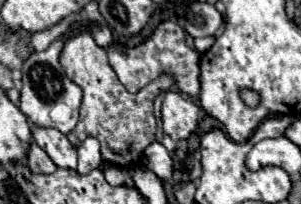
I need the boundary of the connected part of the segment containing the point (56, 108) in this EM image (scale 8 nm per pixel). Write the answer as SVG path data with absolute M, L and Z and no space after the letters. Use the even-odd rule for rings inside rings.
M75 22L69 26L69 30L59 36L47 50L43 52L35 52L31 54L25 62L23 62L23 88L21 88L21 104L19 108L25 112L25 116L35 124L35 126L41 126L41 128L57 128L59 132L63 134L69 134L75 124L77 124L77 118L79 118L79 104L81 104L81 94L77 90L77 84L71 84L71 80L67 80L67 74L63 72L61 68L61 62L59 62L59 54L61 54L61 48L63 44L75 36L75 34L81 34L83 30L91 30L93 32L93 38L99 46L107 48L111 42L113 42L113 36L111 36L111 30L107 26L87 26L83 22Z

